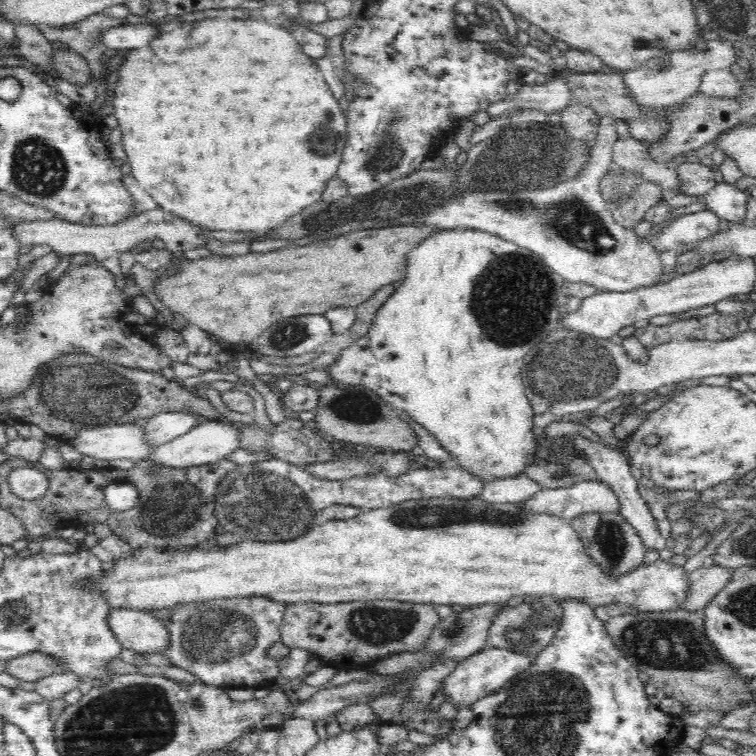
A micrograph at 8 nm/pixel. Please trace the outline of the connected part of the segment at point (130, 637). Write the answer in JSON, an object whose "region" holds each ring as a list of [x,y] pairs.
{"region":[[[128,605],[111,606],[106,623],[123,648],[148,651],[165,645],[164,622],[148,610]]]}

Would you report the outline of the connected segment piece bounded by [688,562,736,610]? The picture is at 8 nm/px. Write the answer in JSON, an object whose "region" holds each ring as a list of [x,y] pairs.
{"region":[[[707,562],[701,568],[694,570],[692,575],[692,585],[694,594],[688,600],[689,610],[704,609],[705,606],[716,596],[736,573],[736,569],[723,567],[718,564]]]}

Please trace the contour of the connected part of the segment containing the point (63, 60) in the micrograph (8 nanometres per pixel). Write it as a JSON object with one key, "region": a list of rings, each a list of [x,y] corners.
{"region":[[[54,50],[53,62],[54,68],[66,82],[79,87],[92,83],[92,68],[80,54]]]}

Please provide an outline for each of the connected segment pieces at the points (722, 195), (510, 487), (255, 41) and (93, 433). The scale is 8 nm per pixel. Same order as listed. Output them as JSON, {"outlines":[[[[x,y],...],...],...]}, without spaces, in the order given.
{"outlines":[[[[724,182],[706,194],[706,206],[716,213],[718,218],[733,226],[740,226],[746,222],[748,214],[747,197],[747,192]]],[[[518,476],[514,480],[501,481],[486,485],[482,496],[489,502],[524,502],[534,501],[544,488],[527,476]]],[[[257,17],[247,19],[246,22],[244,22],[244,20],[202,20],[202,22],[196,22],[196,26],[194,26],[194,24],[188,24],[188,26],[184,26],[182,30],[176,30],[176,32],[166,34],[166,36],[162,38],[162,42],[158,42],[158,44],[154,44],[154,46],[150,46],[150,48],[129,52],[124,60],[116,62],[113,70],[114,69],[117,69],[118,75],[120,75],[118,86],[114,90],[114,93],[116,93],[114,114],[116,118],[120,118],[120,128],[124,130],[124,138],[122,138],[122,136],[118,134],[117,127],[116,137],[124,146],[128,155],[129,163],[132,167],[132,175],[142,184],[142,188],[148,192],[150,196],[154,197],[154,200],[156,200],[156,203],[158,203],[161,208],[189,222],[192,226],[197,226],[198,229],[212,228],[212,230],[224,230],[224,232],[256,232],[256,230],[270,230],[270,228],[282,226],[290,216],[294,216],[294,214],[302,212],[302,210],[308,208],[308,206],[322,201],[324,190],[326,190],[328,182],[338,174],[339,166],[342,164],[342,159],[344,159],[345,156],[345,147],[348,141],[347,118],[344,116],[344,110],[340,108],[338,97],[336,97],[334,91],[332,91],[332,88],[326,81],[322,70],[319,70],[317,62],[303,52],[302,46],[298,43],[298,40],[290,29],[272,26],[272,24]]],[[[138,424],[82,427],[68,443],[84,458],[108,462],[132,460],[136,463],[146,459],[151,451],[143,444],[141,434],[142,428]]]]}

